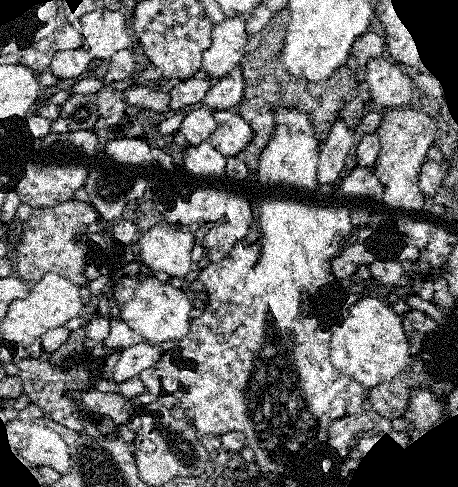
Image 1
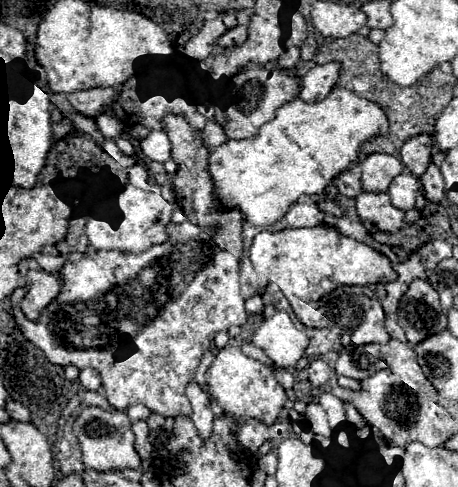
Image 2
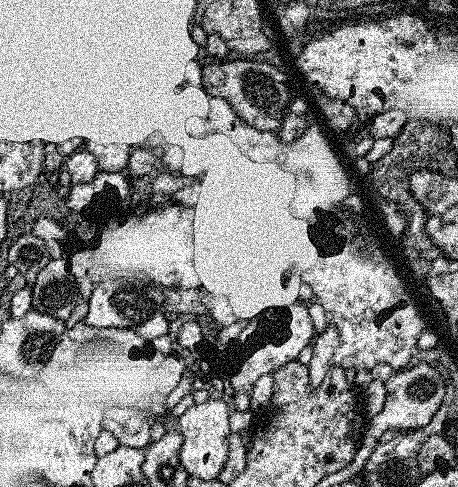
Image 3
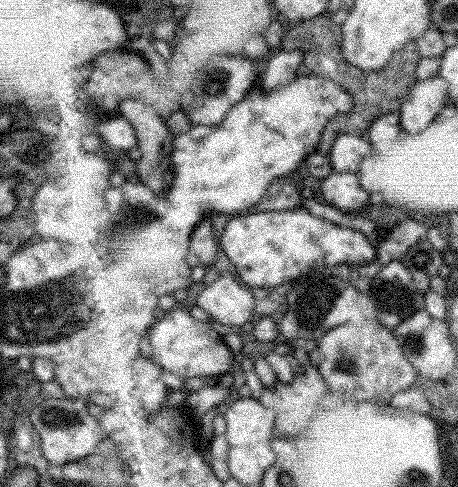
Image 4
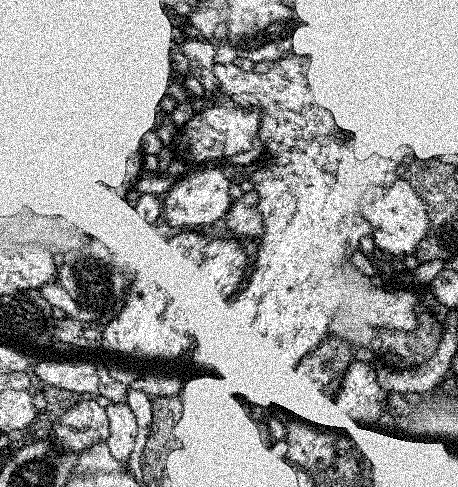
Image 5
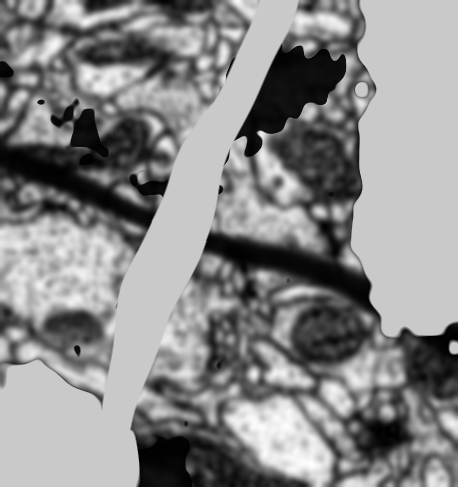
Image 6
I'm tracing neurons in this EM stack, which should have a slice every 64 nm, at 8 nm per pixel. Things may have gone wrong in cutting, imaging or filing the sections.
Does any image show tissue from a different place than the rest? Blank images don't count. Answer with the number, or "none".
6

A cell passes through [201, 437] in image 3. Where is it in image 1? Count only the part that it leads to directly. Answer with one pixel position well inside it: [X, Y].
[53, 301]

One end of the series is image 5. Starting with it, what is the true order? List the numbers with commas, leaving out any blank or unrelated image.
5, 1, 4, 2, 3

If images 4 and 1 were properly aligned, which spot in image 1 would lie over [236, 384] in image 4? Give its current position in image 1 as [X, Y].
[94, 287]

